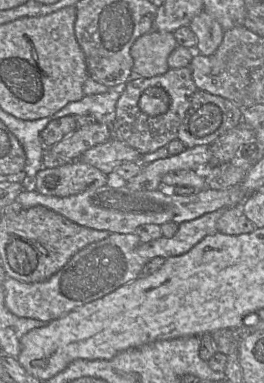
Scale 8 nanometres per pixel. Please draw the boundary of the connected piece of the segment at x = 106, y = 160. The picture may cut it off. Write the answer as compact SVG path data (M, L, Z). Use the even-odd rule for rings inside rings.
M111 138L85 151L77 160L87 163L114 178L113 171L122 164L139 163L143 155L126 143Z

